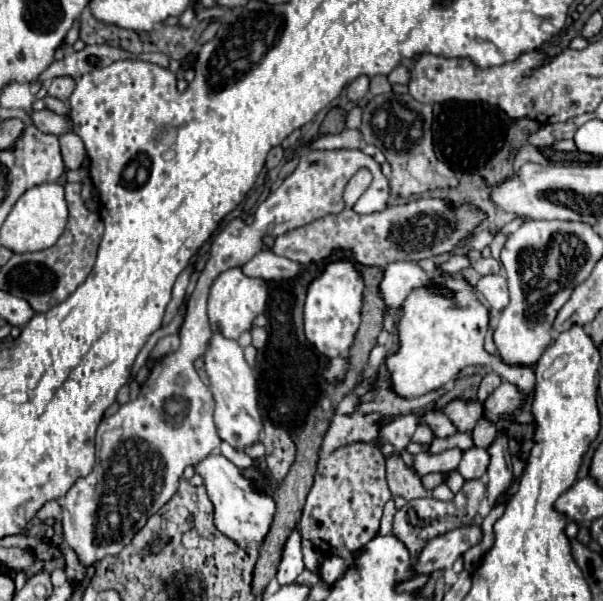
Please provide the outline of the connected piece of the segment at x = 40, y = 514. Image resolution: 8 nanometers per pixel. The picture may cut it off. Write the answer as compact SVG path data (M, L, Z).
M50 500L50 502L46 502L46 504L36 512L36 518L40 518L40 520L46 520L46 518L58 518L60 512L62 512L60 504L58 504L56 500Z

